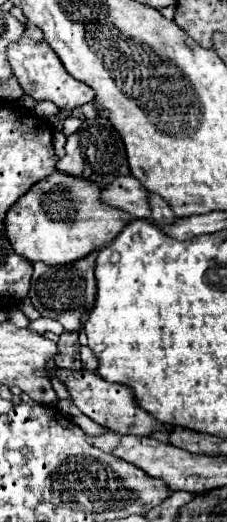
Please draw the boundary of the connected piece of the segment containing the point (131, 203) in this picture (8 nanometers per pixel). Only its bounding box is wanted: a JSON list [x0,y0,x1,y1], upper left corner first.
[101,177,151,219]

